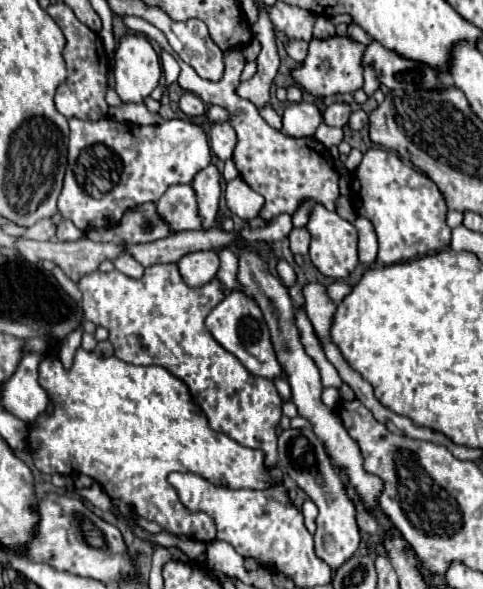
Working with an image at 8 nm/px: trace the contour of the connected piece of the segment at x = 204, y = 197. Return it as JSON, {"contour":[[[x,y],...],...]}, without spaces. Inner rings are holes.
{"contour":[[[208,164],[204,170],[200,170],[192,180],[192,188],[198,198],[198,210],[204,216],[204,228],[212,228],[218,214],[218,202],[220,202],[218,168],[214,164]]]}

